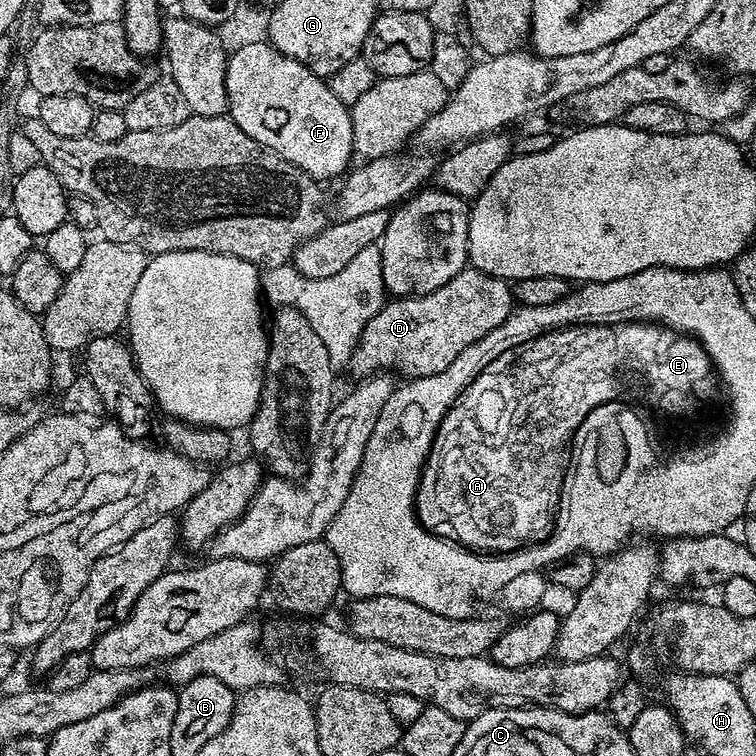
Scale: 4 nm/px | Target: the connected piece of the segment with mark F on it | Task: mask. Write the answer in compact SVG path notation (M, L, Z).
M267 42L243 46L228 57L226 92L227 115L231 116L233 122L242 130L246 130L246 134L250 134L254 142L266 146L274 154L286 158L286 162L298 166L321 182L332 180L335 176L343 177L349 171L355 149L354 126L349 105L338 102L327 79L314 75L302 62L282 54Z

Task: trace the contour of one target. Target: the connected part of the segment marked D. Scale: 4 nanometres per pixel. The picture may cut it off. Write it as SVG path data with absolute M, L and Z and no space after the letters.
M467 266L433 292L392 298L382 305L378 314L366 322L366 328L362 330L356 349L352 352L350 369L358 376L356 378L367 378L383 370L392 370L388 368L401 372L404 378L442 374L442 370L446 370L446 366L450 366L450 362L454 362L454 358L458 358L466 346L472 346L494 326L501 325L513 311L514 297L509 281L499 280L497 276Z

